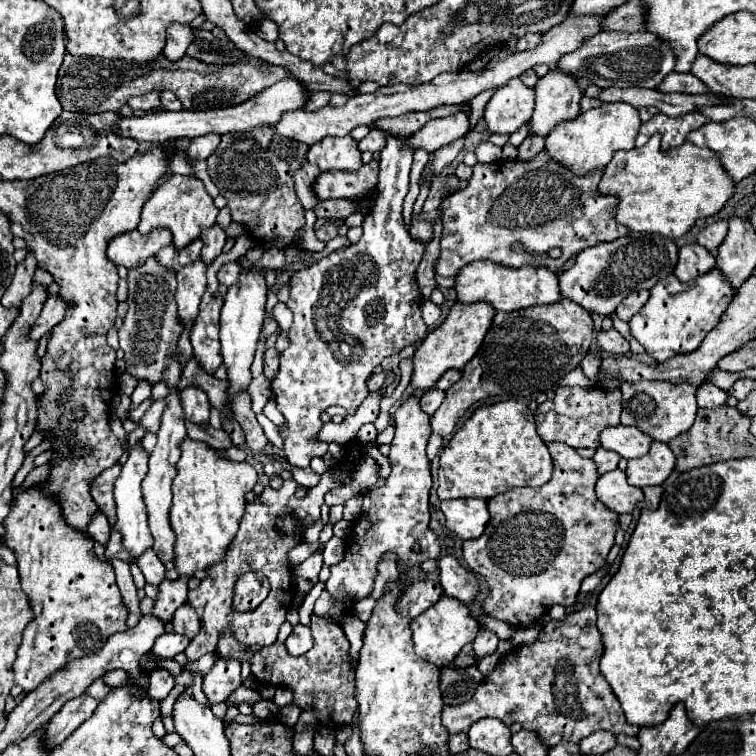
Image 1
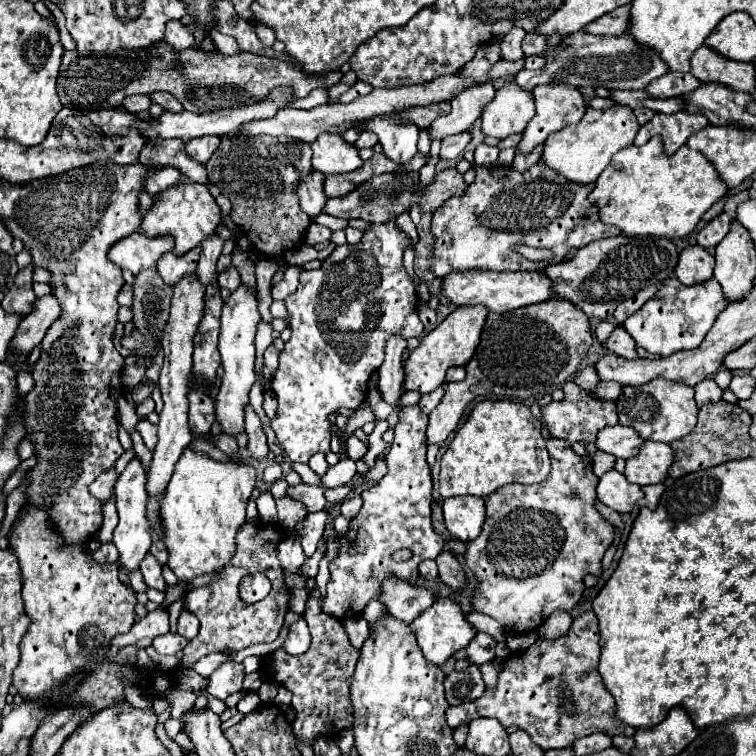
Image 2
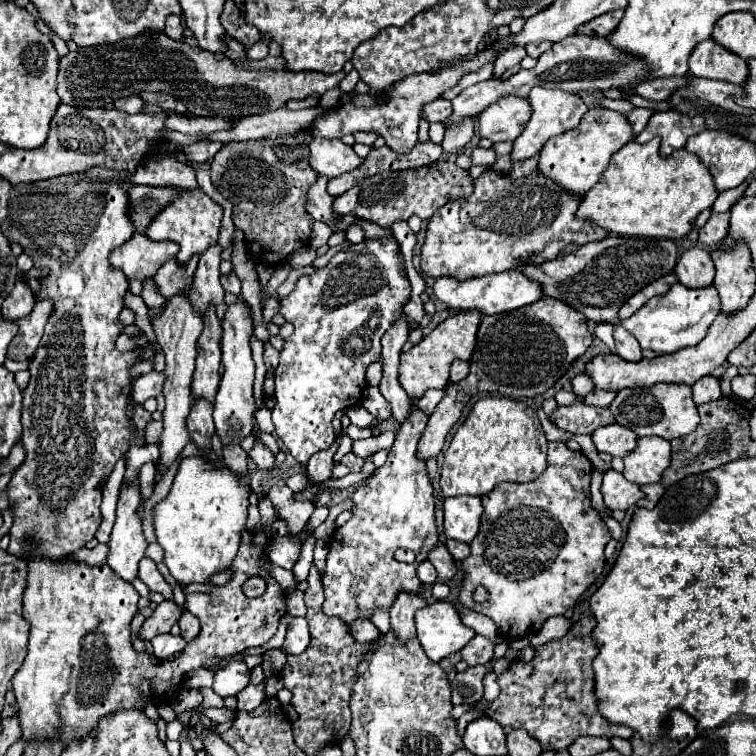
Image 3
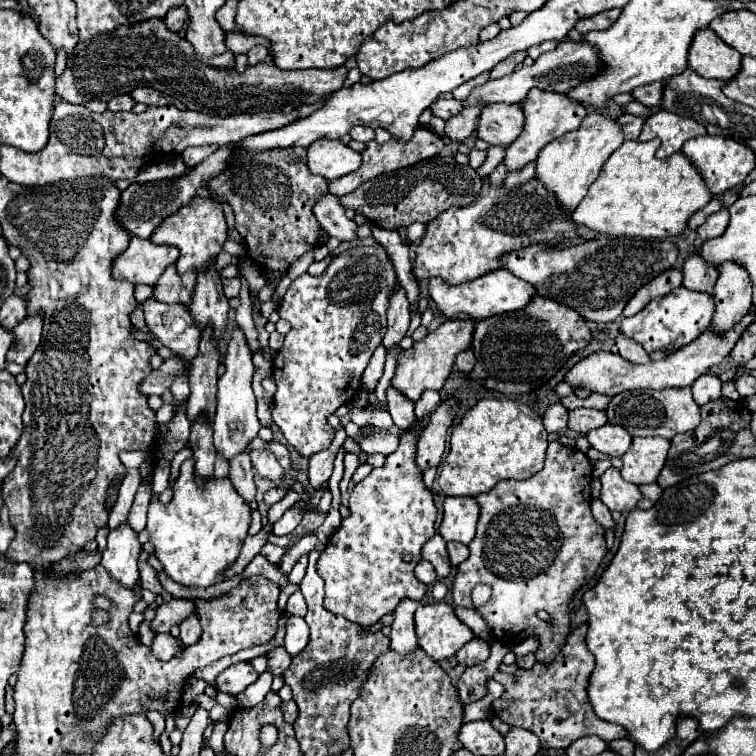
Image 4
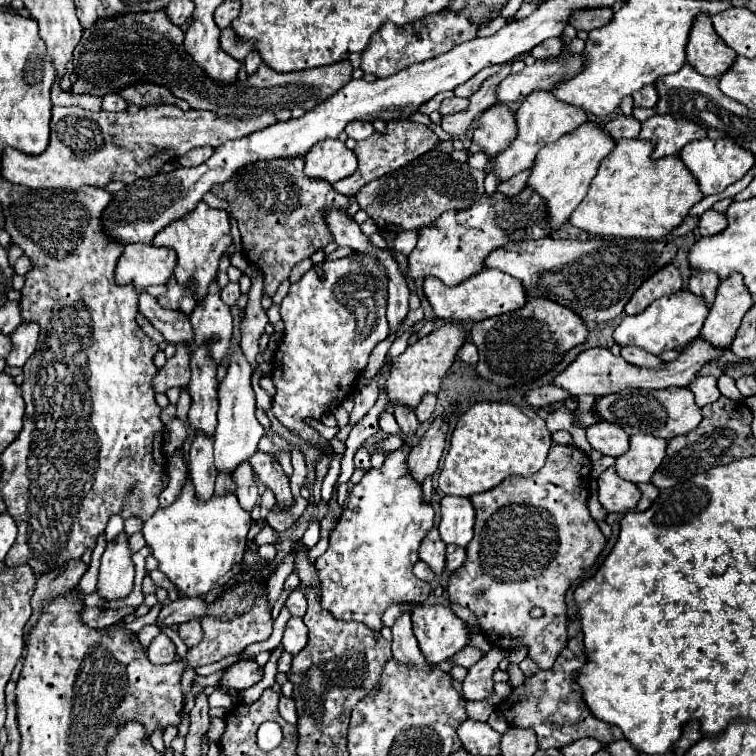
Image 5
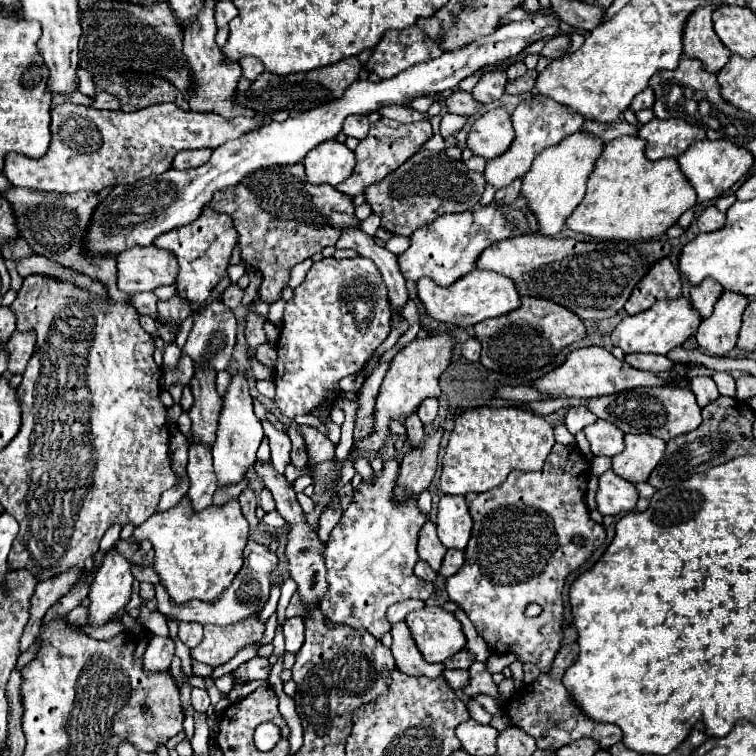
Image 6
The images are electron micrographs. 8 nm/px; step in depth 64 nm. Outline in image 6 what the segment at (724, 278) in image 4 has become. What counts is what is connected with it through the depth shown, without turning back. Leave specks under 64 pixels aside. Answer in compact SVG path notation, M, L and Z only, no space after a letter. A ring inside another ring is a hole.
M724 292L720 304L716 304L716 312L698 328L696 340L700 350L716 358L726 358L728 352L736 346L742 326L742 312L746 306L748 298Z

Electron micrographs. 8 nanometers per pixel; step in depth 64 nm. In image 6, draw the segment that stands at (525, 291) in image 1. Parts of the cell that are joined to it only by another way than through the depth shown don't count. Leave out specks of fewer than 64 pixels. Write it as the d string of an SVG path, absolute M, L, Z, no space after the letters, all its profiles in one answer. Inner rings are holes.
M472 270L470 274L458 278L448 288L436 286L428 278L420 278L416 282L416 292L430 318L460 328L474 326L486 318L502 316L506 312L512 312L516 306L520 306L520 294L516 292L516 286L506 276L496 276L494 272L484 272L484 270Z

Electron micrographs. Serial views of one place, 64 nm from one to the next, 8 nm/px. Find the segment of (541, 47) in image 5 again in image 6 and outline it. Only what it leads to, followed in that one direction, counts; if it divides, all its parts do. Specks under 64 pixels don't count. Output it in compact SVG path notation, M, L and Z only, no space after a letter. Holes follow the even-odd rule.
M564 34L564 36L556 36L556 38L550 38L548 44L544 46L544 50L540 52L542 56L554 60L554 58L560 58L564 56L564 52L570 48L570 36Z

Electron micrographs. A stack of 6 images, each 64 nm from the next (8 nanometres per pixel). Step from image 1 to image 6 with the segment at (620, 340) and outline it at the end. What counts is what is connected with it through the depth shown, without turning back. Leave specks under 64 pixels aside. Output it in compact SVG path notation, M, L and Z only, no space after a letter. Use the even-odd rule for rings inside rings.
M628 354L626 362L638 370L654 372L654 374L672 372L676 368L676 362L672 362L668 356L660 356L660 354Z

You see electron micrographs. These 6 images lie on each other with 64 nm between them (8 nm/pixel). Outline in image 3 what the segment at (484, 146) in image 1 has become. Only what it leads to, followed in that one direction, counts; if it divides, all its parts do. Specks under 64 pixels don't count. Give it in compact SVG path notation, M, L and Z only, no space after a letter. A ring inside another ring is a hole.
M476 148L472 152L472 164L478 166L478 164L494 164L496 160L496 154L494 150L484 150L484 148Z

